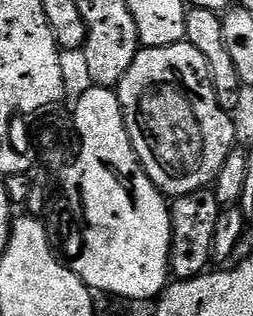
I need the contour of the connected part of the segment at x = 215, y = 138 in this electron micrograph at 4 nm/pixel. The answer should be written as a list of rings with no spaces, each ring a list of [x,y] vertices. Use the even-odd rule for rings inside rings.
[[[183,40],[171,46],[139,49],[132,60],[132,68],[128,68],[118,83],[116,93],[136,156],[142,161],[146,175],[163,195],[191,194],[207,189],[216,180],[220,168],[224,168],[224,160],[228,160],[230,153],[236,149],[234,119],[224,108],[220,108],[208,64],[190,42]]]

